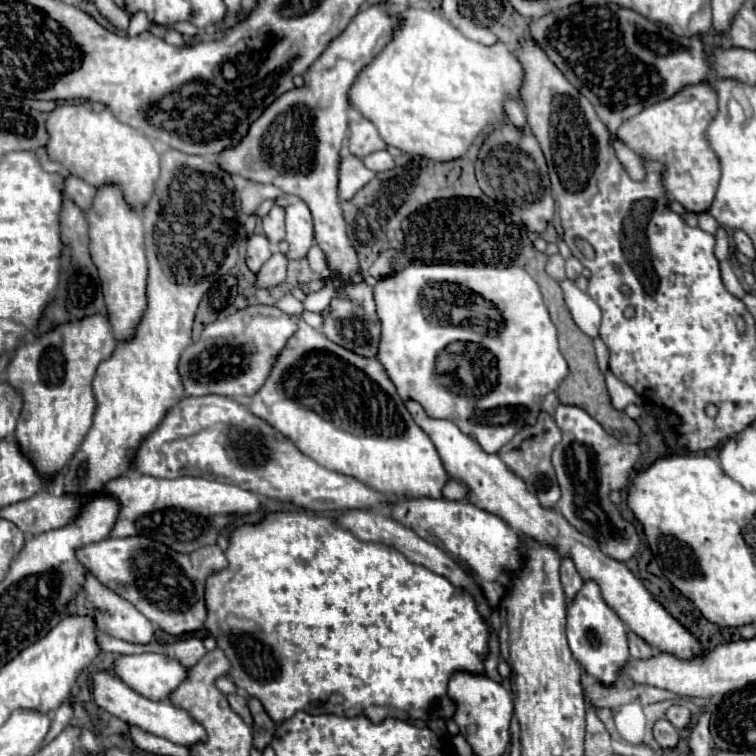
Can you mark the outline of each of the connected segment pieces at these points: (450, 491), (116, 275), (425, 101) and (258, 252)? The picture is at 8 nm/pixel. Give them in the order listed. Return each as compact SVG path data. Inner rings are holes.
M449 482L449 484L443 488L443 494L445 494L445 498L449 498L449 500L465 500L467 494L469 494L469 488L465 488L465 486L459 484L459 482Z
M117 186L99 188L91 210L87 212L91 258L99 270L101 288L109 322L113 322L113 334L117 342L133 338L137 322L141 322L147 306L147 260L143 246L143 218L131 210Z
M407 8L405 12L401 12L401 26L399 30L395 32L393 40L385 46L385 50L381 50L381 54L375 56L375 60L359 74L357 82L353 84L349 96L351 96L351 104L353 108L357 108L365 118L369 118L377 128L379 128L379 134L381 138L389 144L389 146L395 146L407 154L417 154L417 156L423 156L423 158L429 158L433 162L449 162L449 160L457 160L461 156L465 156L465 152L469 150L469 146L473 144L473 140L487 128L487 126L493 126L497 122L501 122L505 118L505 100L507 98L519 98L519 90L521 90L521 84L523 84L523 66L521 62L517 60L517 56L507 48L505 42L497 40L495 44L491 46L485 46L485 44L479 44L479 42L473 42L469 38L465 38L455 26L451 26L441 14L433 12L433 10L423 10L423 8Z
M255 234L253 238L247 240L245 264L251 272L259 272L263 262L269 258L271 258L271 248L269 248L269 240L263 234Z

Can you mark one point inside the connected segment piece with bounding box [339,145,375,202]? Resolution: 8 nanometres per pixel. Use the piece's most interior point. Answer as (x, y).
(353, 175)

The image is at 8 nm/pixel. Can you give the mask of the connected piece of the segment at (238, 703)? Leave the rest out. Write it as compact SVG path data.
M239 690L237 694L229 694L229 696L227 696L231 708L233 708L249 726L253 726L253 718L251 718L251 712L249 712L249 706L247 706L247 698L249 698L249 696L247 696L243 690Z

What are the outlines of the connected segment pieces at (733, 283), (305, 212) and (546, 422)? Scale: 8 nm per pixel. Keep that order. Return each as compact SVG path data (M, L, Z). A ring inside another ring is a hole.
M729 260L721 262L719 268L721 268L721 280L723 280L725 288L727 288L735 298L743 298L743 296L745 296L745 290L743 290L743 286L741 286L741 282L737 280L737 276L735 276L735 272L733 272L733 268L731 268L731 264L729 264Z
M297 200L287 208L285 224L287 224L287 244L289 244L287 256L291 260L305 258L309 248L315 244L315 238L313 238L313 218L303 200Z
M541 412L537 422L533 426L527 426L525 430L521 430L507 446L503 446L497 456L515 472L519 474L525 484L527 484L527 490L531 494L535 494L539 498L539 502L543 506L549 506L553 508L557 504L557 500L561 498L561 490L559 490L559 484L557 484L557 478L555 478L555 470L551 466L551 450L553 446L561 440L561 430L557 428L555 420L547 414L547 412Z

